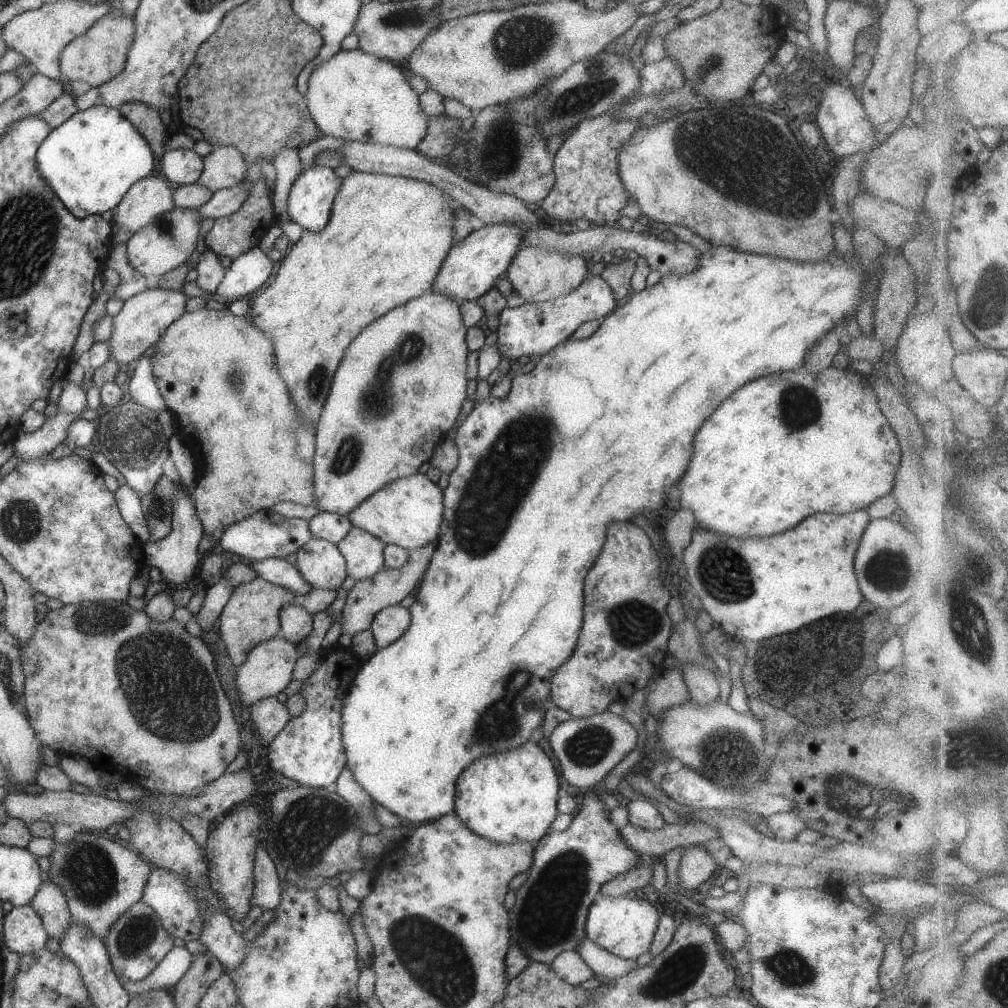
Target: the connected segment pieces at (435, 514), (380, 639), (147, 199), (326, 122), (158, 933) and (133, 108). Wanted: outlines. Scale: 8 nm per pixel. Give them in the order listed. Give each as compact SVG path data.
M418 472L388 482L384 488L380 488L351 510L348 520L354 527L370 532L372 536L382 540L385 545L396 544L405 549L416 550L439 538L444 514L442 502L443 491L428 478L427 474Z
M394 605L380 610L370 626L376 642L376 650L382 650L394 640L398 640L410 623L410 611L404 606Z
M149 174L132 184L114 208L112 226L136 234L156 220L156 216L175 209L173 193L160 176Z
M340 49L326 64L318 66L308 78L305 92L308 110L323 136L334 136L345 141L378 143L414 150L426 136L429 116L422 110L419 94L406 81L404 72L387 58L378 58L362 50Z
M142 900L132 904L124 914L120 914L120 918L108 930L105 946L116 976L128 982L146 978L175 947L174 938L162 926L160 916Z
M126 102L120 106L119 110L134 124L134 128L148 140L154 154L162 158L166 154L164 143L168 135L166 134L166 125L160 119L158 110L152 106L140 104L140 102Z

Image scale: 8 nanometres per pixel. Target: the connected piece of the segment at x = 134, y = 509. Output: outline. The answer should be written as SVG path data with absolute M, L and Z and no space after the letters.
M122 484L115 491L115 499L122 518L136 535L136 538L142 544L150 542L150 530L148 530L140 495L127 484Z

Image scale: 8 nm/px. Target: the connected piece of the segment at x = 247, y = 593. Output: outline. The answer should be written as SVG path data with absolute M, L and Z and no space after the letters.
M260 577L233 589L228 603L219 616L218 624L220 636L226 645L226 652L235 667L239 667L246 660L254 646L279 636L281 632L280 608L296 601L297 597L294 592Z

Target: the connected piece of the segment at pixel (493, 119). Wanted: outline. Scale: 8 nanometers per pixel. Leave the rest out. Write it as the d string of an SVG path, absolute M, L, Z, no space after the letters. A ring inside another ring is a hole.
M552 78L528 96L475 112L473 125L467 132L466 168L472 180L496 194L516 196L524 204L536 209L556 184L553 155L547 150L548 138L536 130L536 114L542 110L550 82Z

